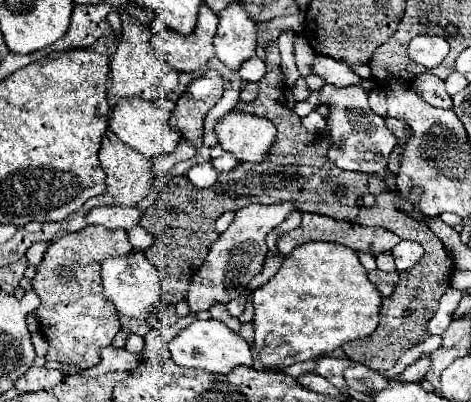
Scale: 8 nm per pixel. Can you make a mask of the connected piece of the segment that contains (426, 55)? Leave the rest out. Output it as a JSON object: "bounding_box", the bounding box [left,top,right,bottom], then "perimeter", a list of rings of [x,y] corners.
{"bounding_box":[408,36,448,68],"perimeter":[[[416,36],[408,46],[408,56],[426,68],[442,64],[446,54],[448,54],[448,44],[444,38],[438,36]]]}

